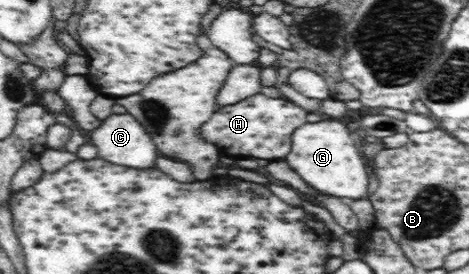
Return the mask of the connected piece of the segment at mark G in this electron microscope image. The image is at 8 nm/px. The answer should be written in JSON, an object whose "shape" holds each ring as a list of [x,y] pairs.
{"shape":[[[322,119],[318,123],[306,123],[296,129],[292,153],[286,157],[286,163],[302,175],[312,187],[336,198],[351,197],[360,199],[368,191],[368,169],[356,147],[352,131],[340,119]]]}

